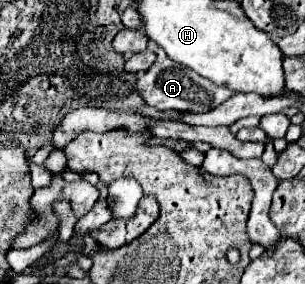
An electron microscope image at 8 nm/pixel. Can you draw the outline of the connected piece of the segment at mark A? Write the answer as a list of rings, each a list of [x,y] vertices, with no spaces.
[[[163,49],[157,51],[155,63],[147,71],[137,75],[137,91],[147,105],[167,111],[189,111],[189,113],[207,113],[235,95],[235,91],[231,91],[229,87],[213,85],[213,81],[197,75],[189,67],[171,61]]]

